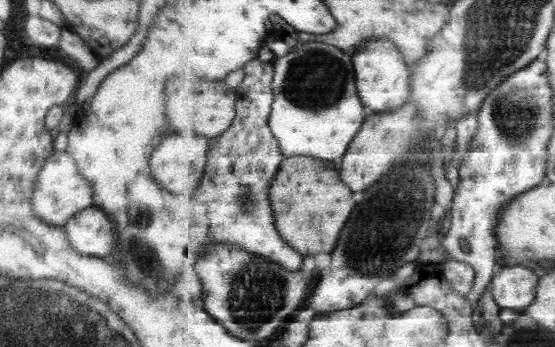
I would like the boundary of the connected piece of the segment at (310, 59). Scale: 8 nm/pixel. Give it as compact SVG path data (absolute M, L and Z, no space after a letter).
M322 42L295 44L285 57L275 59L276 101L273 105L271 128L279 142L282 142L286 156L316 156L324 160L344 158L352 142L364 129L369 115L359 92L355 61L344 49Z

